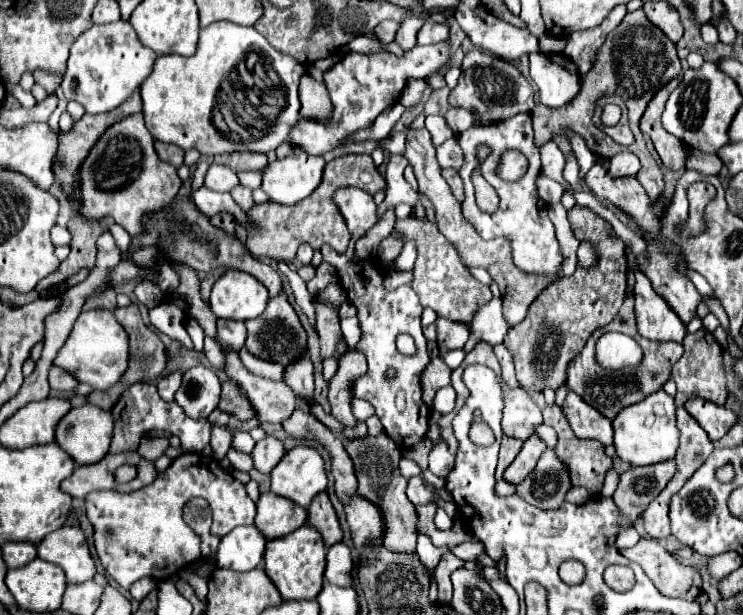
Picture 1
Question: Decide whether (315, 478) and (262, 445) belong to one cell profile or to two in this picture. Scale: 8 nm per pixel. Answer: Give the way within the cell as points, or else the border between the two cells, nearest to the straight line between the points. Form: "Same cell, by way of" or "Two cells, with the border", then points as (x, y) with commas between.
Two cells, with the border (270, 474), (271, 470), (273, 470), (273, 468), (275, 468), (275, 466), (279, 464), (281, 458), (283, 458), (283, 456), (286, 454), (287, 448)

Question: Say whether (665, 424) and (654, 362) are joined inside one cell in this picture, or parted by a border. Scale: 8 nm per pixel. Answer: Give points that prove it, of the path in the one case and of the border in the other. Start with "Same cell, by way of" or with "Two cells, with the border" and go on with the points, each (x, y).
Two cells, with the border (612, 421), (621, 410), (637, 404), (637, 402), (644, 400), (649, 394), (663, 389)

